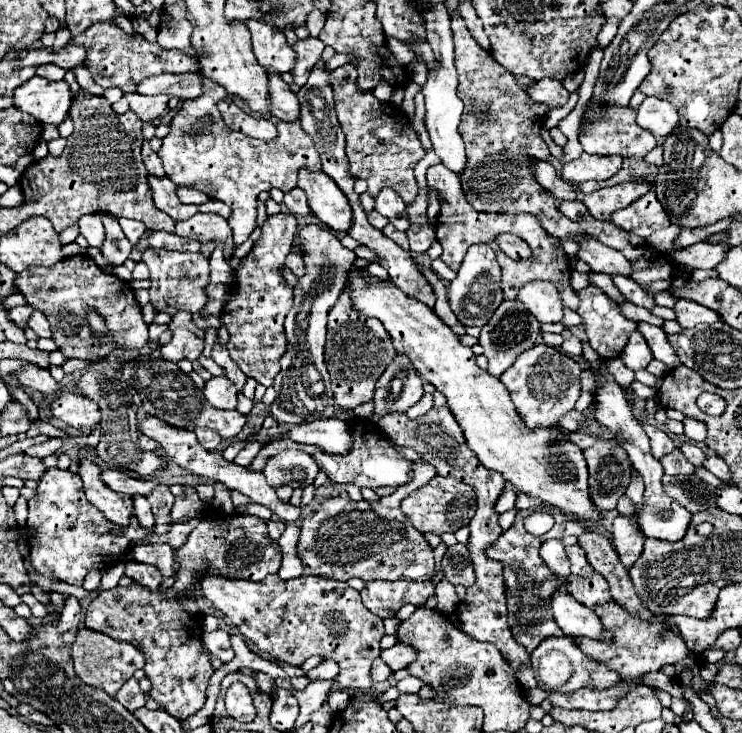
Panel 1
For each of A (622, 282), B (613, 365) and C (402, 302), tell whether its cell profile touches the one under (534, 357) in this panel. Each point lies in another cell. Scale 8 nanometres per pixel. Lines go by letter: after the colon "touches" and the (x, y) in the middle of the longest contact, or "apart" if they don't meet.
A: apart
B: apart
C: touches (517, 411)

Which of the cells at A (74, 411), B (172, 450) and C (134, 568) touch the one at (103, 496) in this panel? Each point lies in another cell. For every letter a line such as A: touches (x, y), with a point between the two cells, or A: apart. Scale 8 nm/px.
A: apart
B: apart
C: apart

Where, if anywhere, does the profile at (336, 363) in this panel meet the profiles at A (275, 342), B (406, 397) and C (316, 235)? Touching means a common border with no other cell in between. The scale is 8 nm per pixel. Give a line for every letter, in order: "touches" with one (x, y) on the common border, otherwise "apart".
A: apart
B: touches (380, 376)
C: touches (323, 350)

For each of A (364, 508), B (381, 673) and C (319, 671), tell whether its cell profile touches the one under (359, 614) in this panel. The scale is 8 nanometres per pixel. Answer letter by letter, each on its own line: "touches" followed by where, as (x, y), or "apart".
A: touches (326, 577)
B: touches (370, 669)
C: touches (335, 665)

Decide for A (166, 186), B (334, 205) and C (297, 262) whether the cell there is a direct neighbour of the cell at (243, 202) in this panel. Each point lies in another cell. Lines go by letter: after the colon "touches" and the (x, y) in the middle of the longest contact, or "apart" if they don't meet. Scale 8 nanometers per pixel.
A: touches (171, 180)
B: touches (306, 167)
C: apart

